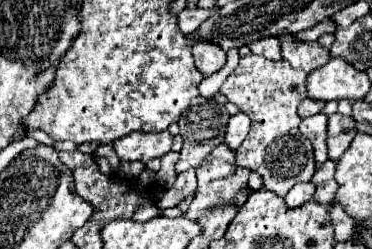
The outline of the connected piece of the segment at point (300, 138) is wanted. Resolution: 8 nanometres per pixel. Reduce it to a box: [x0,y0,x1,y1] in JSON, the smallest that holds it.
[220,53,316,197]

